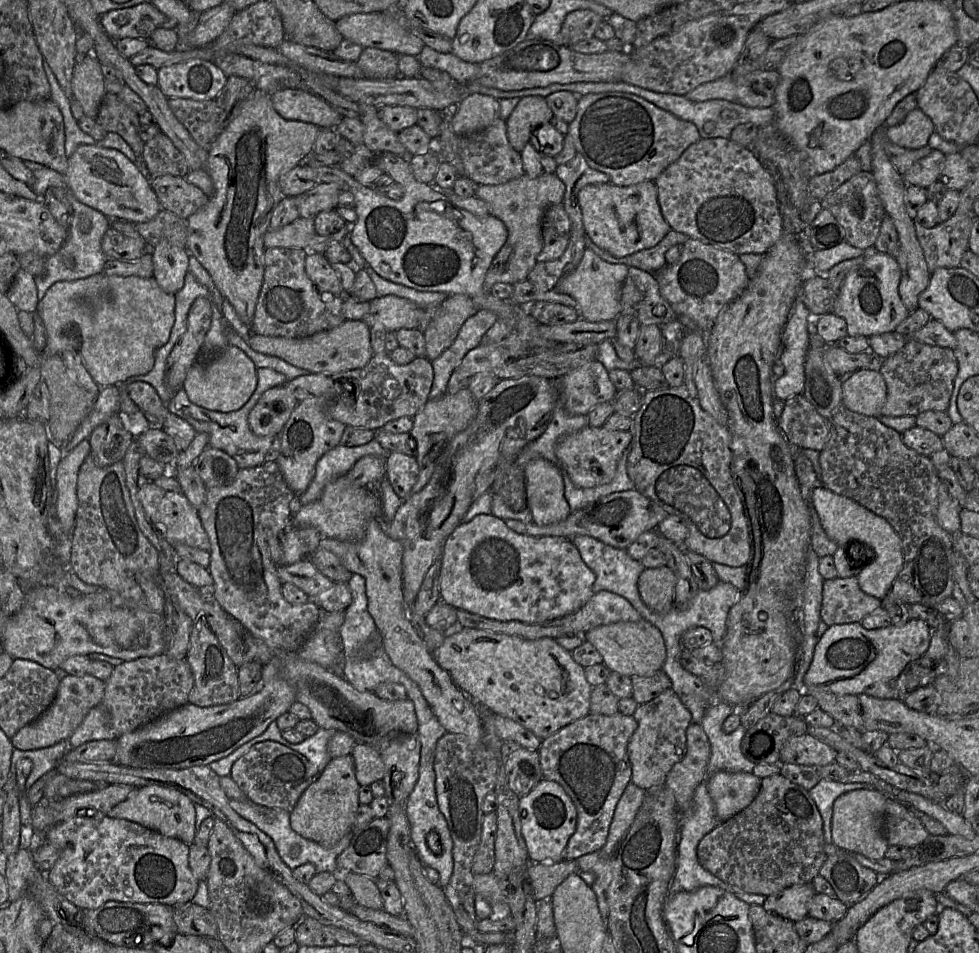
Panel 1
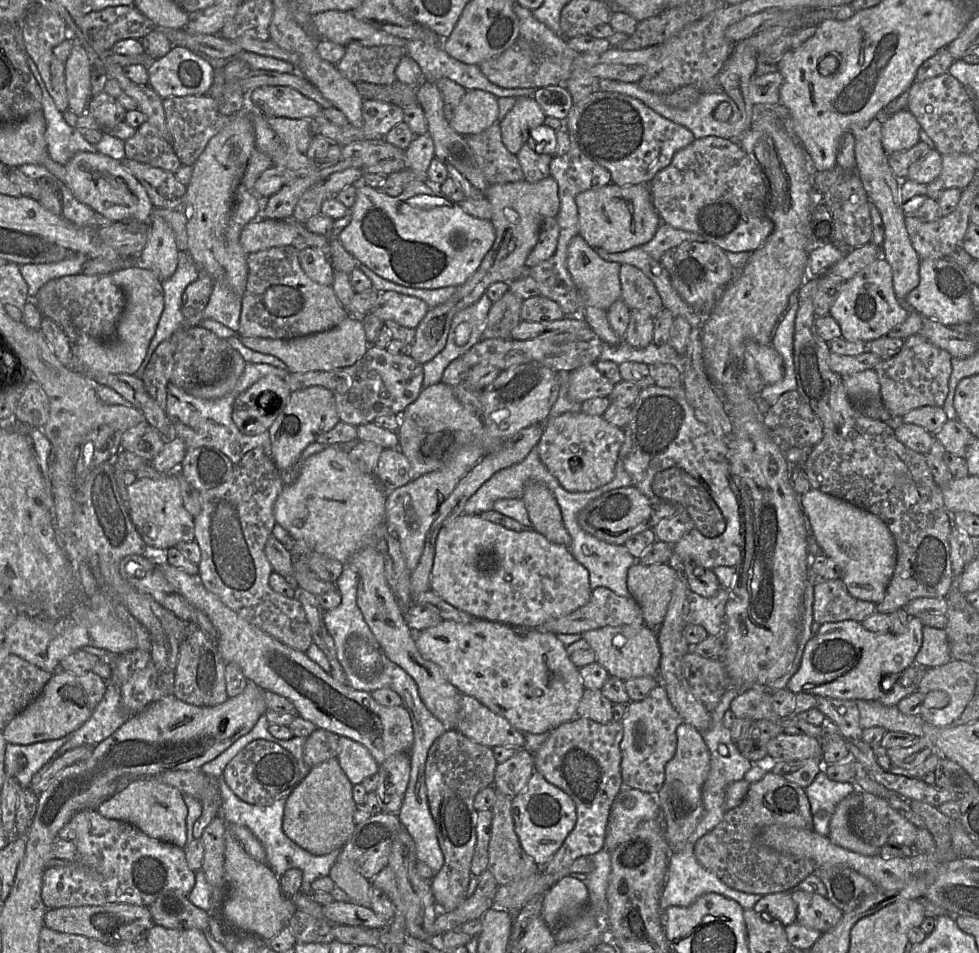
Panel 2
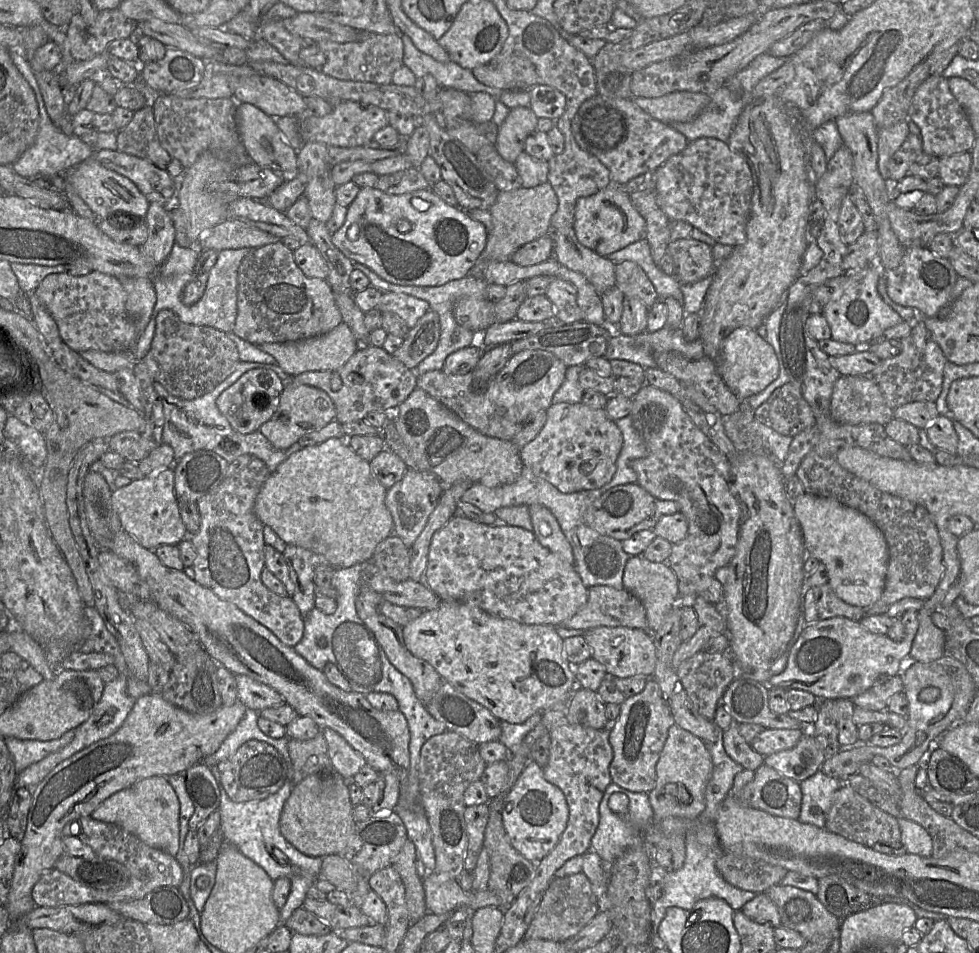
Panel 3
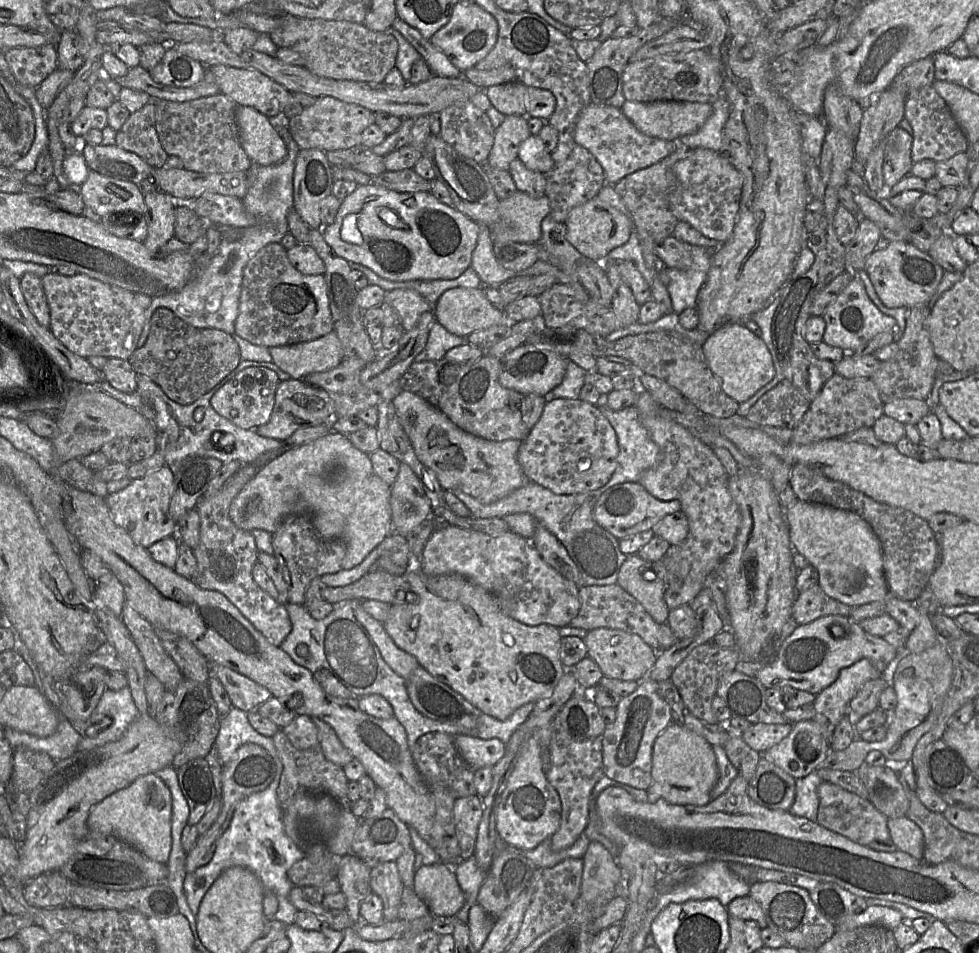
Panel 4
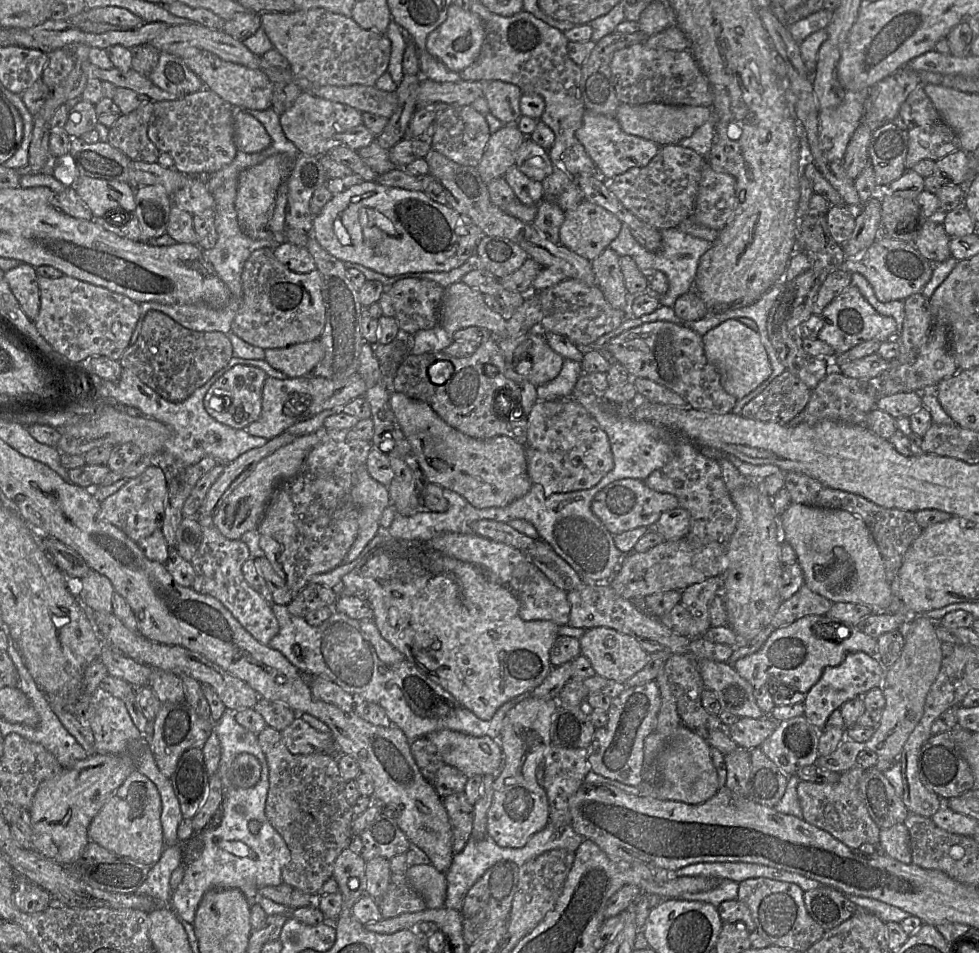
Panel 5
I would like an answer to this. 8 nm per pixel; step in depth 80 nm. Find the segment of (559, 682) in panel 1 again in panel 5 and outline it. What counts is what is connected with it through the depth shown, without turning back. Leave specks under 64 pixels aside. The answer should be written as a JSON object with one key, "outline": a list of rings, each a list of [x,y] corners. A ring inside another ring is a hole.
{"outline":[[[388,541],[388,547],[377,547],[365,563],[359,565],[342,578],[342,586],[355,586],[364,591],[364,596],[356,596],[366,600],[373,609],[373,621],[382,637],[398,651],[406,660],[414,663],[428,678],[448,691],[459,704],[473,712],[482,720],[489,720],[505,703],[530,692],[539,686],[553,668],[550,663],[550,650],[559,635],[560,626],[548,620],[525,621],[519,617],[519,603],[516,597],[505,587],[490,580],[477,566],[450,556],[434,553],[426,545],[410,544],[405,541]],[[409,547],[412,552],[404,554],[400,548]]]}

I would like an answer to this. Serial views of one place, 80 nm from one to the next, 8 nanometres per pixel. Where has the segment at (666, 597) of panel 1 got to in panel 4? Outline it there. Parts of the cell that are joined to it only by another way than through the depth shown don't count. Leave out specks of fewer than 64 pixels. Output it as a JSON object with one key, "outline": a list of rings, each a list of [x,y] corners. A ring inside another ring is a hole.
{"outline":[[[637,554],[627,555],[617,579],[617,584],[631,594],[659,624],[665,624],[669,608],[664,600],[666,586],[663,580],[644,579],[644,572],[651,569],[653,562],[642,559]]]}

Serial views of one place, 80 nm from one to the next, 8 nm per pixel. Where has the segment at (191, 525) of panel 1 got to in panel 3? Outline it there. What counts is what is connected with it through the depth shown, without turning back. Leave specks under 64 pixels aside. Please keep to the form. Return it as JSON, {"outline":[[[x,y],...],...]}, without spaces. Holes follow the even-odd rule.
{"outline":[[[173,467],[163,469],[132,482],[112,493],[112,505],[121,521],[122,530],[140,546],[155,550],[161,545],[179,545],[188,537],[180,515],[174,489]]]}

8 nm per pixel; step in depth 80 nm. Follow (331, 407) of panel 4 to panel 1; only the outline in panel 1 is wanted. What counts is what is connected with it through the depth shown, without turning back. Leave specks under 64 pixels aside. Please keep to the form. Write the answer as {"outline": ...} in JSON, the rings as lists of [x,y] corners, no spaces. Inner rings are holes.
{"outline":[[[320,397],[307,398],[298,402],[289,419],[278,434],[280,440],[280,449],[276,463],[278,464],[278,467],[287,485],[297,496],[304,493],[309,487],[315,476],[316,464],[320,458],[329,450],[340,445],[340,440],[346,425],[332,419],[327,414],[326,407],[326,401]]]}

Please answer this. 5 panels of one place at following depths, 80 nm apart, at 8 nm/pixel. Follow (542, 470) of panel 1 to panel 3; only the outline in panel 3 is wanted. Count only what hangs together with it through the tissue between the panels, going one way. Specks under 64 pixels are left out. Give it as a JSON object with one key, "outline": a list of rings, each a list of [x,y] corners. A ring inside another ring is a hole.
{"outline":[[[529,506],[533,533],[540,544],[552,553],[563,557],[574,566],[574,556],[570,543],[564,535],[553,513],[545,506]]]}

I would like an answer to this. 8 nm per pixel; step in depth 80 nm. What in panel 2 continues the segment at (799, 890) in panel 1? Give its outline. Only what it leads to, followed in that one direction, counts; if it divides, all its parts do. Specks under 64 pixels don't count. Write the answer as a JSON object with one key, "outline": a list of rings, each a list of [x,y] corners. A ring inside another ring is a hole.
{"outline":[[[791,891],[763,895],[754,905],[753,910],[765,918],[780,922],[783,926],[795,922],[797,916]]]}

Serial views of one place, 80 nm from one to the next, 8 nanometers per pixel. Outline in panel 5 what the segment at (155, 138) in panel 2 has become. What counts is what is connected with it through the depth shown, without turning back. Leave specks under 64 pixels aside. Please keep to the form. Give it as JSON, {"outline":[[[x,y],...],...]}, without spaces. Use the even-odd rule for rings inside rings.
{"outline":[[[147,102],[129,114],[121,115],[108,128],[108,142],[123,152],[130,160],[157,163],[160,151],[148,138],[147,130],[154,102]]]}

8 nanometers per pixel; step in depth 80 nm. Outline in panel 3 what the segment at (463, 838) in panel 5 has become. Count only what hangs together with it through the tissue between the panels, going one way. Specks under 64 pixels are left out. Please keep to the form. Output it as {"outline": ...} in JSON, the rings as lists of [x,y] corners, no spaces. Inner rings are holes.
{"outline":[[[488,804],[467,806],[464,817],[468,834],[468,847],[464,860],[465,870],[473,872],[480,852],[484,848],[485,830],[490,816]]]}

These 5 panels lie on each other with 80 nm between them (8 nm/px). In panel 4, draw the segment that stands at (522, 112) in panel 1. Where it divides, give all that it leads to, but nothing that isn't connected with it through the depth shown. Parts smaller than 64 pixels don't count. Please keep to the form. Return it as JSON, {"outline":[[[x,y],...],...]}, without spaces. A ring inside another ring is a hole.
{"outline":[[[506,116],[495,130],[494,142],[486,162],[494,168],[509,170],[511,162],[518,158],[520,145],[530,135],[527,116]]]}

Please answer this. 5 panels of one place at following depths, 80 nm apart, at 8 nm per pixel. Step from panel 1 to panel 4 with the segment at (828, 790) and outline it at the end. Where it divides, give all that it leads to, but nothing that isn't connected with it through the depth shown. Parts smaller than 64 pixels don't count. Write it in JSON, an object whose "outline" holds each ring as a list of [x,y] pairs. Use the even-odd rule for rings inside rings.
{"outline":[[[816,771],[806,777],[796,779],[795,800],[788,812],[816,822],[819,806],[817,790],[822,783],[823,781]]]}

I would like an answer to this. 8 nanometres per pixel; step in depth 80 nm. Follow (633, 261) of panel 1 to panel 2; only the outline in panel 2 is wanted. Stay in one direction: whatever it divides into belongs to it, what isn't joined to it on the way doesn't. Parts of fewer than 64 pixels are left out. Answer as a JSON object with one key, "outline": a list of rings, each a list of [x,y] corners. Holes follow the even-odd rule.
{"outline":[[[662,223],[652,240],[640,248],[655,260],[660,261],[669,249],[676,248],[685,241],[706,242],[697,233],[676,229],[669,224]]]}

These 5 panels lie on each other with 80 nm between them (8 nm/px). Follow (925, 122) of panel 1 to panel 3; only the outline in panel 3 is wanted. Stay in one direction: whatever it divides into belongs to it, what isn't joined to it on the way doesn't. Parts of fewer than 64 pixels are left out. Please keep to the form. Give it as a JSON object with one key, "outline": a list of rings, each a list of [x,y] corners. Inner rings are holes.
{"outline":[[[906,119],[879,130],[878,170],[885,180],[889,180],[887,171],[889,159],[910,134],[908,123],[909,120]]]}

